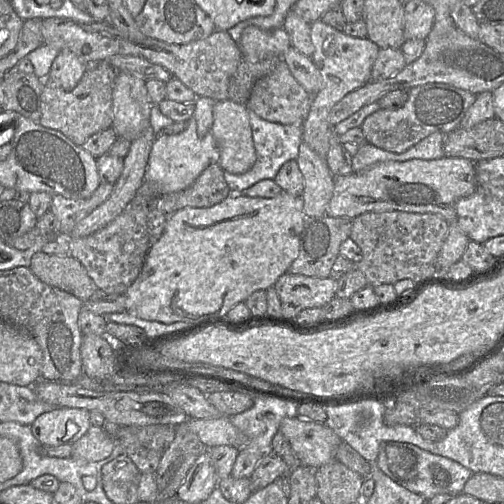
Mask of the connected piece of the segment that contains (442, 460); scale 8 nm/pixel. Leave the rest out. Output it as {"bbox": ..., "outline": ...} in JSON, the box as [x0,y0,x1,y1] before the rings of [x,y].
{"bbox":[377,442,474,500],"outline":[[[403,442],[382,443],[377,457],[377,466],[395,482],[423,496],[426,500],[437,494],[459,495],[463,493],[464,485],[474,474],[454,460]]]}

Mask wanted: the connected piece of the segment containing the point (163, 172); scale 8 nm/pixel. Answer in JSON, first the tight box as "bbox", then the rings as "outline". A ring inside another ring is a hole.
{"bbox":[145,117,219,195],"outline":[[[194,117],[186,122],[186,128],[176,135],[159,135],[152,143],[145,181],[157,185],[157,195],[183,191],[212,163],[219,164],[219,149],[212,133],[204,137],[197,134]]]}

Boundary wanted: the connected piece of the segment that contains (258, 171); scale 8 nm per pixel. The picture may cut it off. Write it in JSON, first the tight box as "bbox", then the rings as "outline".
{"bbox":[224,109,303,194],"outline":[[[248,109],[252,137],[256,151],[256,161],[253,167],[243,174],[231,174],[224,172],[224,178],[232,194],[241,194],[259,181],[265,179],[274,180],[280,168],[290,160],[296,160],[299,154],[300,144],[303,140],[302,125],[284,125],[274,123],[259,117],[252,109]]]}

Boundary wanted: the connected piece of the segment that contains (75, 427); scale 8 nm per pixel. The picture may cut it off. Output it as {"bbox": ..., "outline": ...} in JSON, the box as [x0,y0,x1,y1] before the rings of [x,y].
{"bbox":[32,408,92,446],"outline":[[[56,408],[36,418],[32,434],[43,446],[73,445],[92,426],[89,413],[80,408]]]}

